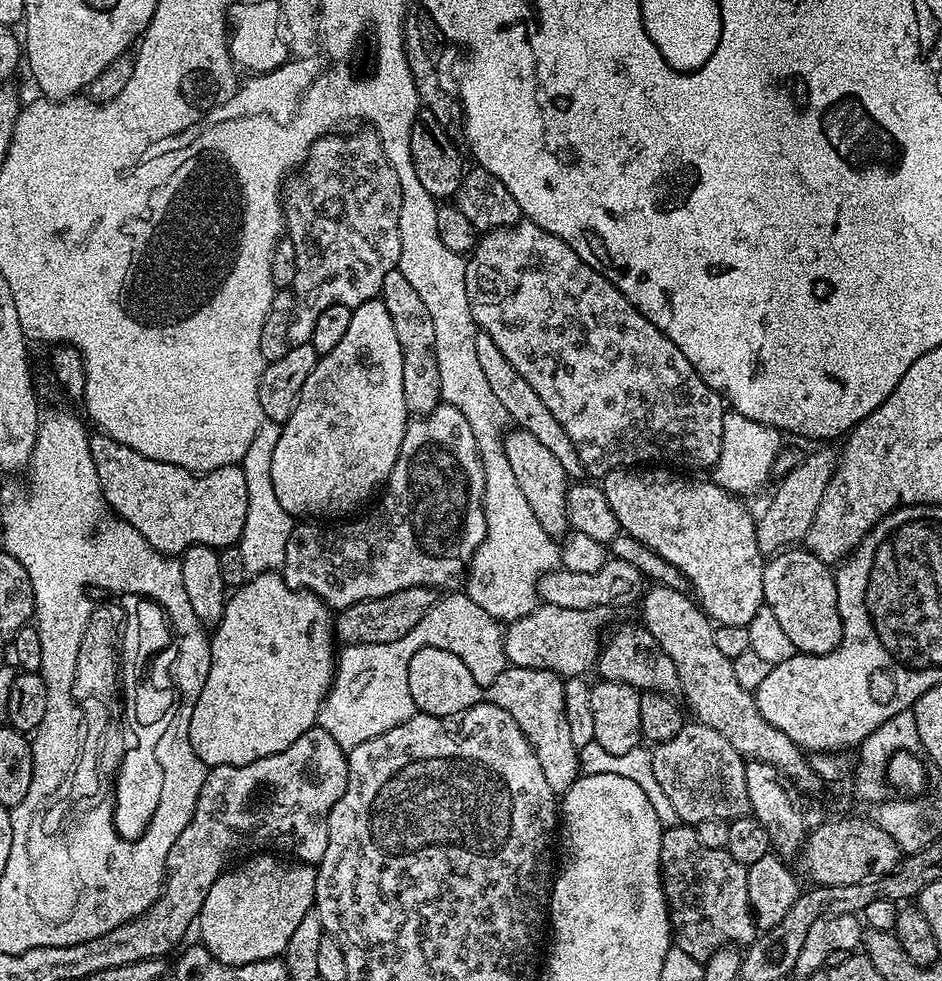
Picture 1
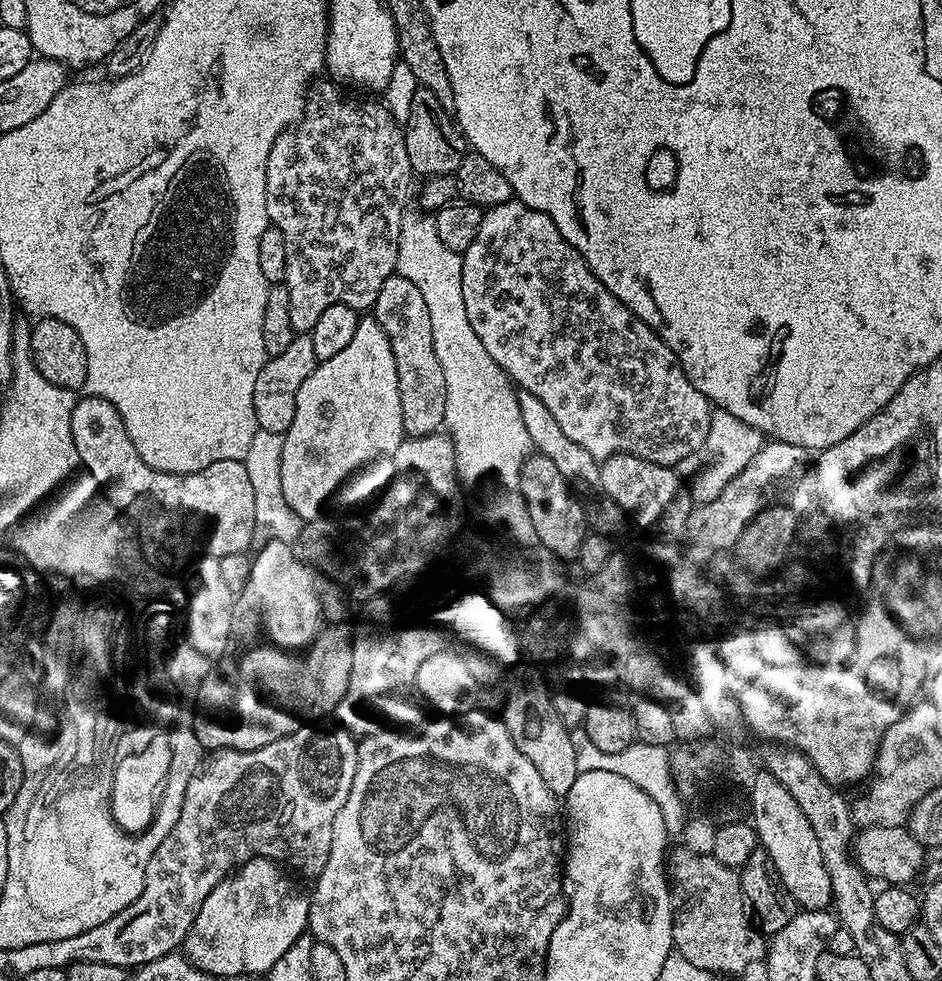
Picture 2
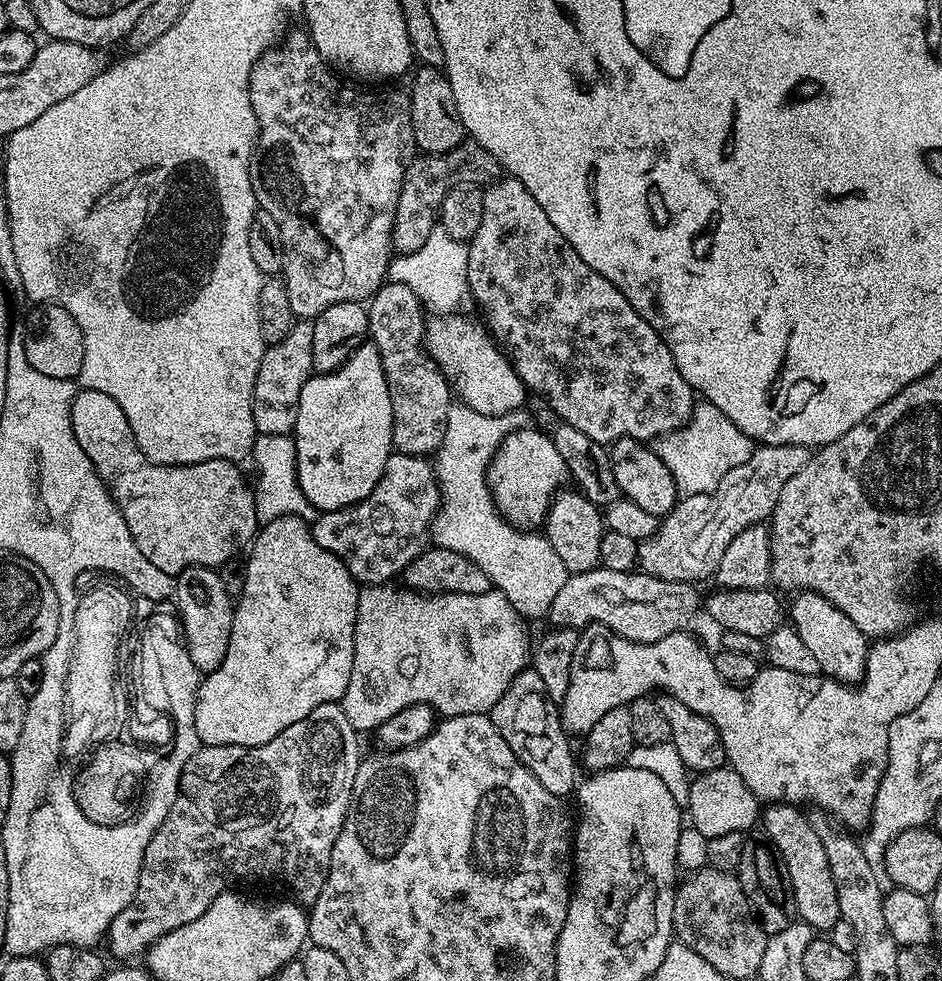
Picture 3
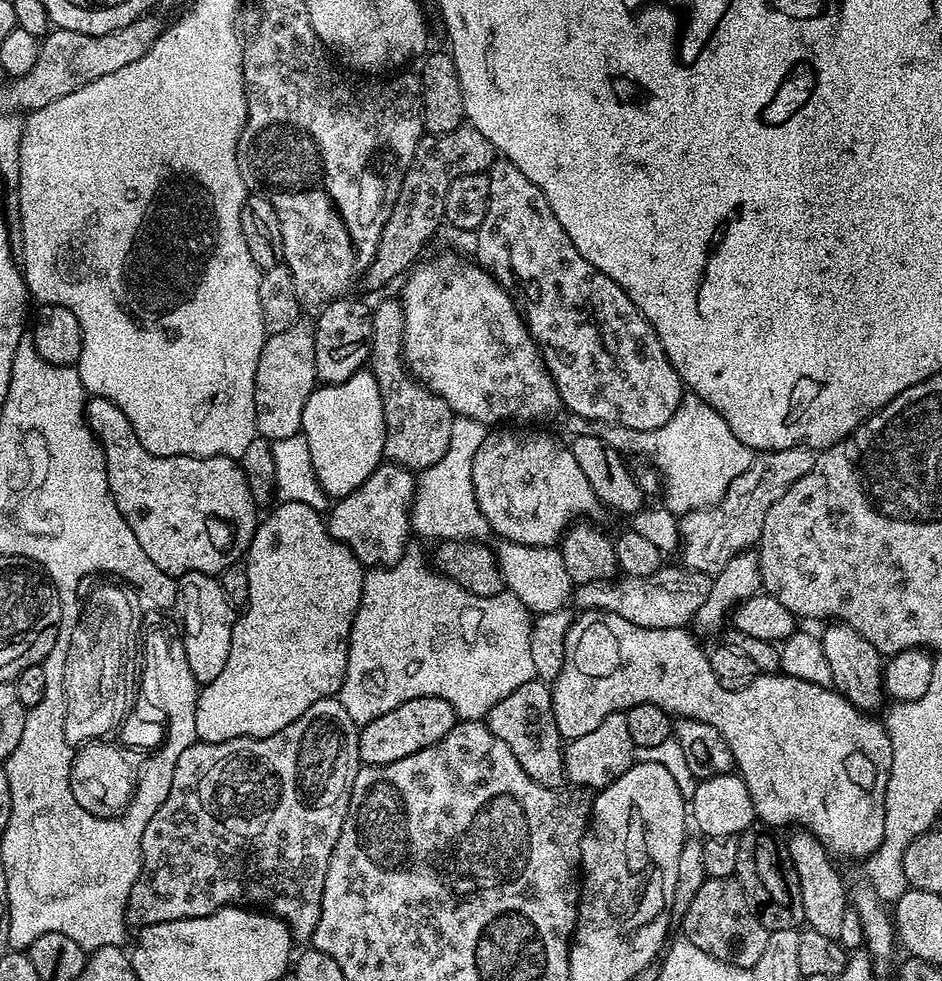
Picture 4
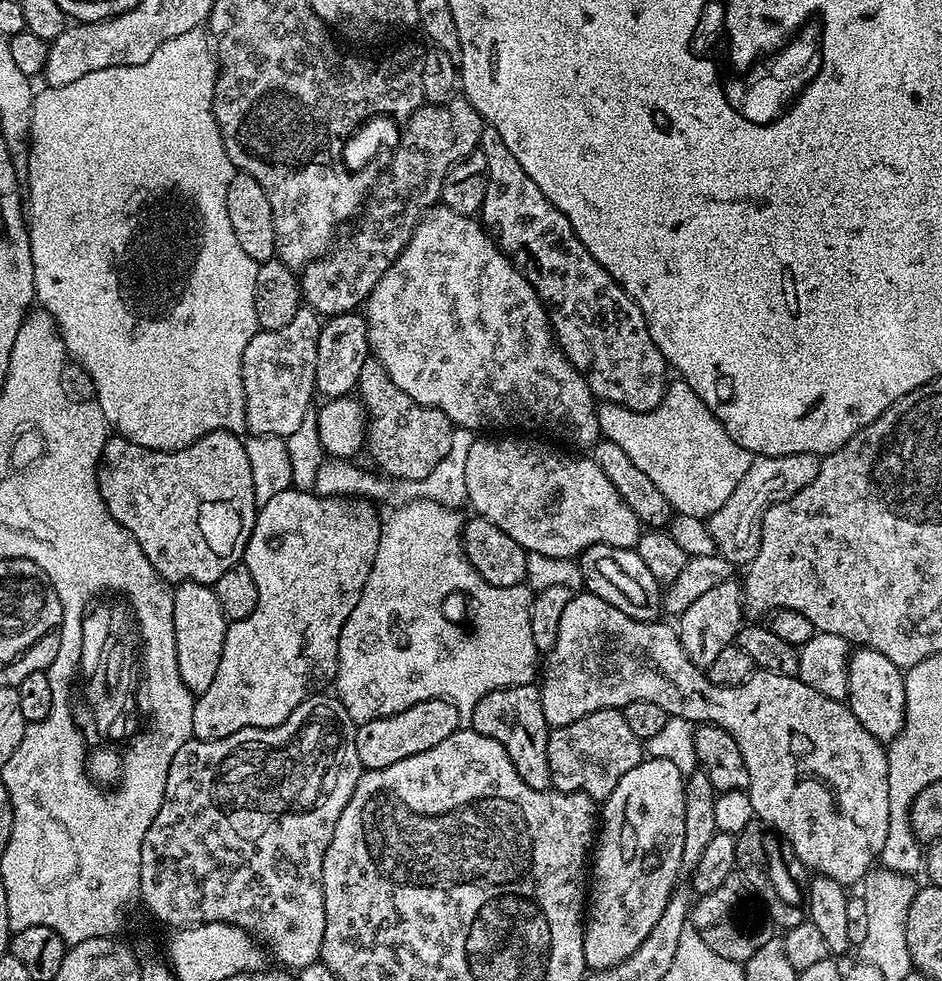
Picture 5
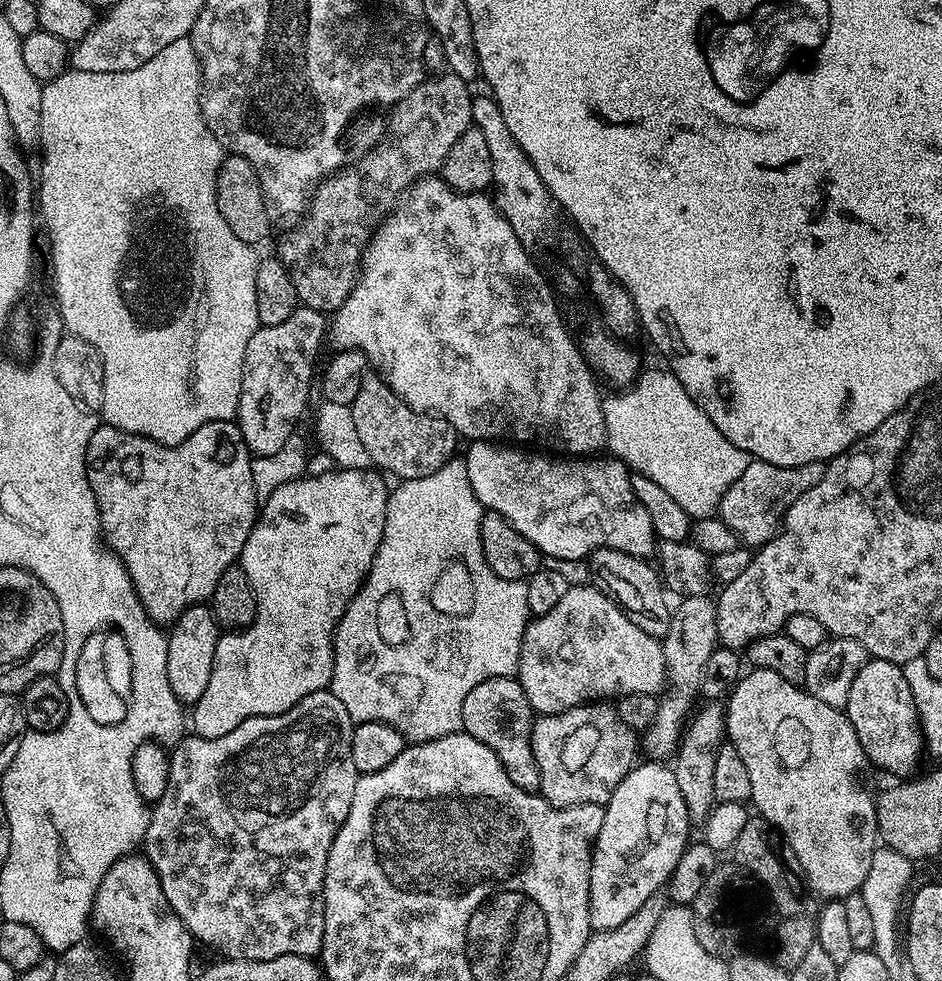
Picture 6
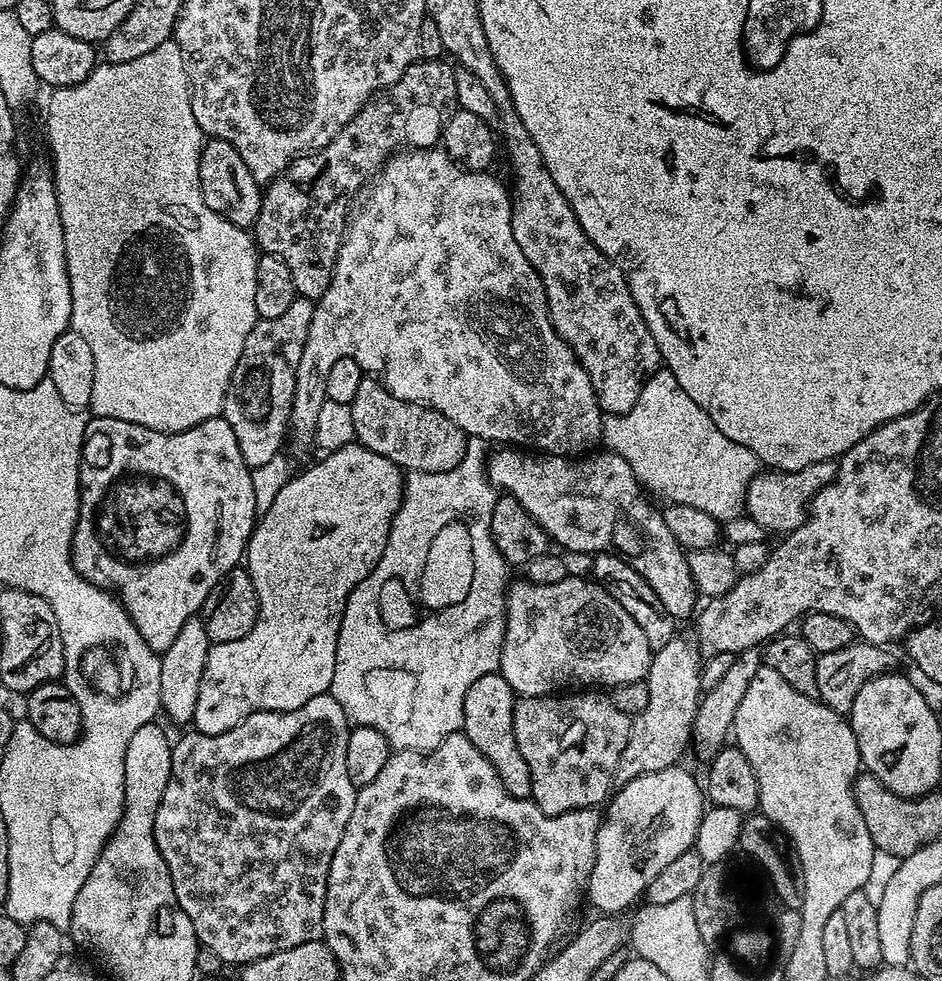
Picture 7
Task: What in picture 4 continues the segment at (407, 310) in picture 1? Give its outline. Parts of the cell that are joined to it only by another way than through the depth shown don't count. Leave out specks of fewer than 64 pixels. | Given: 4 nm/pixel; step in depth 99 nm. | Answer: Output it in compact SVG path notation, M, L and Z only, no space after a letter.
M399 299L384 300L372 308L370 370L382 394L385 457L391 463L400 464L409 470L434 466L434 462L446 454L446 446L450 446L454 413L441 396L424 387L405 361L404 311Z

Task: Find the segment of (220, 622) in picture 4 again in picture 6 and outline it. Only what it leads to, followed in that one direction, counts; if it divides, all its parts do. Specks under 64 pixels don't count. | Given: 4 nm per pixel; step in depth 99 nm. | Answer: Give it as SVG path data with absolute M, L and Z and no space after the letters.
M207 603L190 605L171 625L167 633L166 674L170 677L170 690L174 690L181 705L194 706L198 698L206 694L206 685L210 682L210 670L214 666L214 650L221 635L222 629Z

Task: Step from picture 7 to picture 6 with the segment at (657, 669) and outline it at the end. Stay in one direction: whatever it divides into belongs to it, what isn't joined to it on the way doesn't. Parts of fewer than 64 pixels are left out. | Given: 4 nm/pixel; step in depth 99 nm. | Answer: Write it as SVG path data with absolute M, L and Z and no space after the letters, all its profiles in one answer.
M711 595L684 596L680 605L675 605L670 630L662 638L664 645L664 664L668 667L667 683L677 684L680 689L660 700L658 710L650 722L650 726L642 733L642 748L649 752L651 759L664 762L677 751L685 725L684 715L691 713L692 692L699 689L702 670L706 670L706 662L710 654L718 646L716 639L716 600Z

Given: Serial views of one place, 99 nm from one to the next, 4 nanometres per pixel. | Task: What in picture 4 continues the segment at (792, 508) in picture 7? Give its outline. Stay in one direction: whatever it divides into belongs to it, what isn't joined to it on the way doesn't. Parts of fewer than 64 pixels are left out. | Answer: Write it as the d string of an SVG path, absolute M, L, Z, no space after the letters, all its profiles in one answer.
M802 446L777 452L761 452L749 468L742 470L742 474L730 482L726 494L717 504L685 512L678 520L678 553L684 559L681 560L683 567L691 568L693 572L715 574L722 570L722 566L726 566L726 562L730 562L730 558L751 549L760 539L762 522L770 506L774 506L774 502L778 502L778 498L782 498L782 494L786 494L786 490L790 490L790 486L794 486L794 482L798 482L806 470L810 470L810 466L814 466L816 457L817 453L813 449Z

